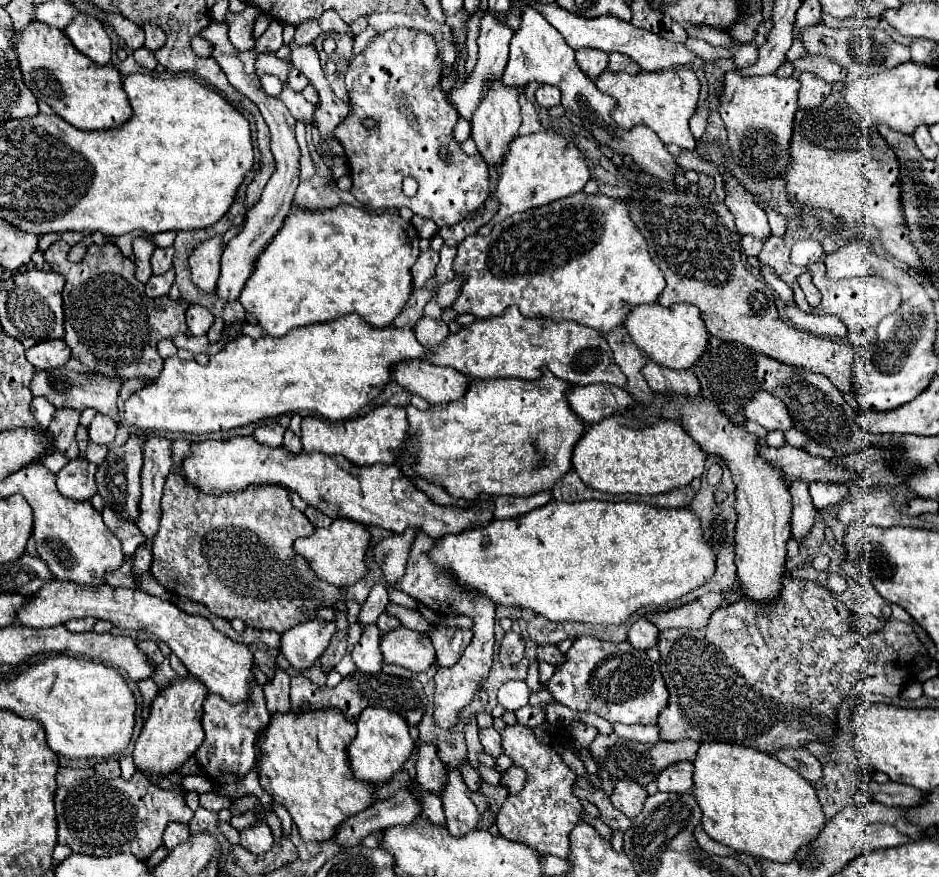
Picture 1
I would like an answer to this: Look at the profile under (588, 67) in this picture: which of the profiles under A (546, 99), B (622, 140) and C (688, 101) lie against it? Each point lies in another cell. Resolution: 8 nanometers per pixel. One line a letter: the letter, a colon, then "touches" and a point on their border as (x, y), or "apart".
A: apart
B: touches (581, 69)
C: touches (600, 74)

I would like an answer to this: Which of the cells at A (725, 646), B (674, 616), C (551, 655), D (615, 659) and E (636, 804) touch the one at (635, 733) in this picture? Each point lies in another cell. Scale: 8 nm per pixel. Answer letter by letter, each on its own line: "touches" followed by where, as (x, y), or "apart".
A: touches (659, 729)
B: apart
C: apart
D: touches (633, 724)
E: apart

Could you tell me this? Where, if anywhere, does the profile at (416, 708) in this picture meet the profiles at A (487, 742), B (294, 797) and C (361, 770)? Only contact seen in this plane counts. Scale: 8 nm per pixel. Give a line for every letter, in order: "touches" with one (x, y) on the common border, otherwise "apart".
A: apart
B: touches (322, 710)
C: touches (385, 708)

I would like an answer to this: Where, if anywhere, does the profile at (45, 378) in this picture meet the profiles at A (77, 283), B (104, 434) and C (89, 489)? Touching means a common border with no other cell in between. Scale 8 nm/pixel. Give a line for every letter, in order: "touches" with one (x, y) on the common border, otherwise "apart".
A: touches (96, 372)
B: touches (109, 416)
C: apart

